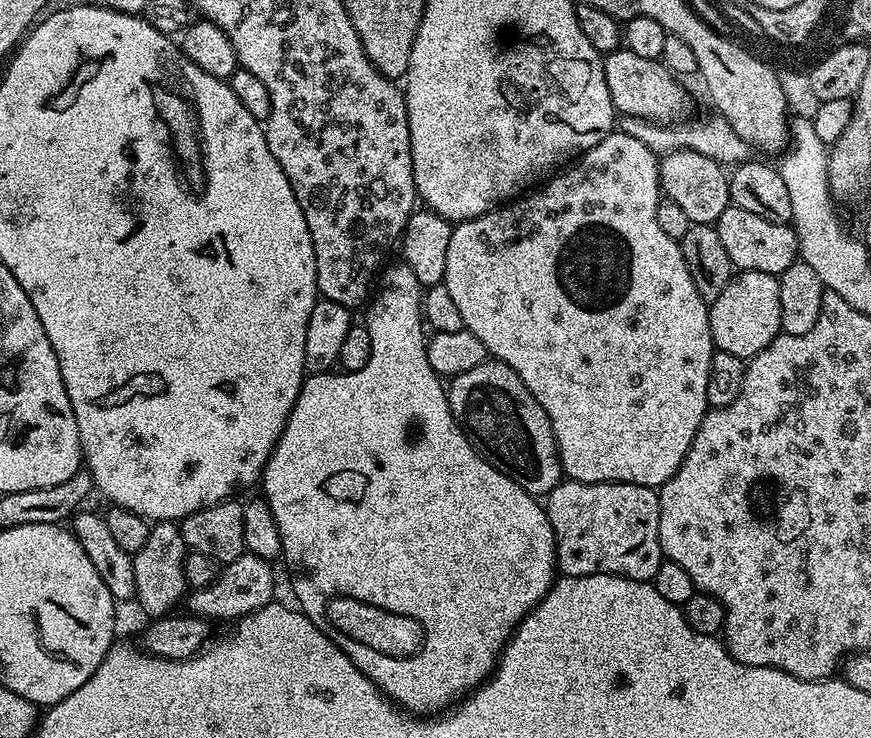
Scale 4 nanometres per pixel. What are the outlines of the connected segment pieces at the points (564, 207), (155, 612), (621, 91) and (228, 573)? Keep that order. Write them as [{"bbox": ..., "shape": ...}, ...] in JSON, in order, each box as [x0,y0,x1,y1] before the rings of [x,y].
[{"bbox":[442,130,714,489],"shape":[[[613,130],[606,138],[602,138],[602,142],[598,142],[598,146],[589,148],[575,163],[565,167],[559,174],[553,175],[547,182],[541,183],[535,190],[529,191],[511,202],[501,203],[491,212],[476,216],[472,220],[459,221],[450,234],[450,246],[446,250],[446,274],[442,283],[446,286],[446,290],[450,290],[450,298],[454,298],[454,302],[458,306],[458,314],[462,314],[462,322],[468,332],[474,334],[474,338],[478,338],[478,342],[482,342],[482,346],[486,346],[489,357],[510,366],[510,370],[514,370],[514,374],[518,374],[518,378],[522,378],[526,390],[530,390],[530,394],[534,394],[534,398],[538,398],[538,406],[542,406],[542,410],[546,410],[546,414],[550,418],[550,426],[554,430],[556,449],[560,455],[560,467],[563,475],[569,480],[577,480],[587,484],[637,484],[638,486],[659,489],[660,485],[666,483],[675,474],[678,466],[682,466],[686,454],[692,448],[694,434],[698,430],[702,418],[710,411],[706,398],[706,382],[710,382],[710,362],[714,349],[710,334],[710,318],[708,317],[709,301],[704,300],[702,294],[698,294],[698,286],[694,286],[694,278],[690,278],[690,270],[686,266],[686,258],[682,258],[679,243],[674,238],[668,237],[659,226],[658,202],[661,198],[660,160],[657,153],[652,152],[650,146],[646,146],[638,138],[630,138],[630,134]]]},{"bbox":[132,520,186,618],"shape":[[[170,520],[155,521],[148,529],[146,544],[132,557],[134,562],[135,603],[145,612],[145,617],[159,618],[173,611],[176,603],[186,596],[184,582],[184,557],[186,549],[182,542],[179,523]]]},{"bbox":[603,46,689,122],"shape":[[[621,46],[607,53],[603,61],[606,86],[610,86],[612,105],[620,116],[641,116],[649,122],[680,122],[689,115],[687,90],[660,60],[638,58],[638,54]]]},{"bbox":[186,552,276,622],"shape":[[[245,552],[244,555],[234,558],[234,562],[223,565],[216,573],[216,580],[210,586],[189,591],[186,596],[187,611],[197,616],[204,617],[209,622],[215,620],[229,620],[235,622],[241,616],[248,616],[252,612],[262,610],[262,606],[273,603],[276,592],[276,576],[272,573],[273,565],[267,560],[258,558],[254,554]]]}]

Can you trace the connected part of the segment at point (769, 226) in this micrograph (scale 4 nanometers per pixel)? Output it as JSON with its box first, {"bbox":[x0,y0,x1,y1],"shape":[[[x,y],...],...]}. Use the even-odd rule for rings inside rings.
{"bbox":[715,206,800,277],"shape":[[[729,206],[726,210],[722,210],[715,226],[718,230],[718,238],[722,238],[726,254],[730,254],[733,269],[779,277],[780,273],[797,263],[800,246],[796,229],[791,223],[766,222],[766,218],[758,218],[758,214],[750,214],[750,210]]]}

